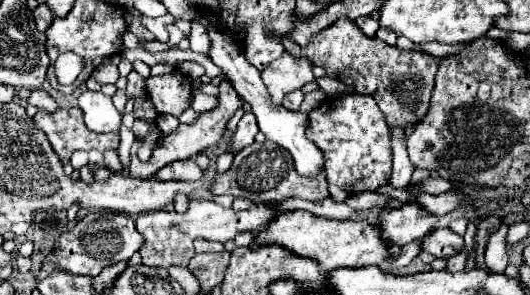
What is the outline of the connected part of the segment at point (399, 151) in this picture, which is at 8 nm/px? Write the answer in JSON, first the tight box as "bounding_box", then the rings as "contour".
{"bounding_box":[391,129,415,189],"contour":[[[393,129],[391,141],[393,141],[393,177],[391,177],[391,185],[397,187],[397,189],[403,189],[409,183],[411,173],[415,171],[415,167],[411,165],[411,161],[407,157],[407,149],[405,149],[405,141],[403,141],[403,129]]]}

